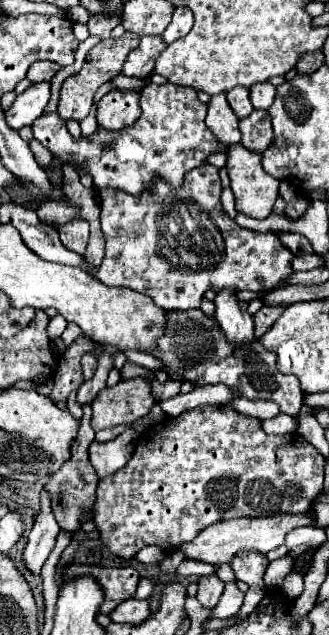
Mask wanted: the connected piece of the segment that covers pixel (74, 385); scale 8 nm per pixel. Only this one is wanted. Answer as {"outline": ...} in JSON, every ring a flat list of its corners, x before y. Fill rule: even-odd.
{"outline":[[81,334,79,340,75,340,71,348,67,348,67,352,61,356,59,368,53,376,53,390,49,394,53,402,61,402,61,400,67,402,69,394,75,392,83,384,79,360,81,360,81,354,89,350,91,350,91,340,85,334]]}

